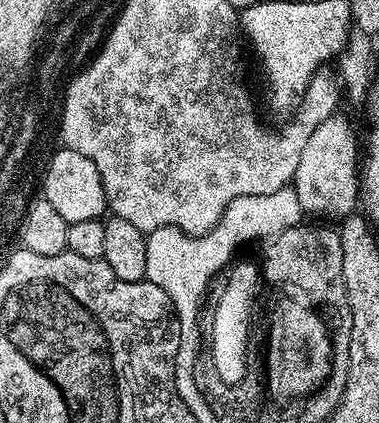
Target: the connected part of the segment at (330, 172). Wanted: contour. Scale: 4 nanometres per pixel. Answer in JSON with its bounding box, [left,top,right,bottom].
[293,111,361,219]

